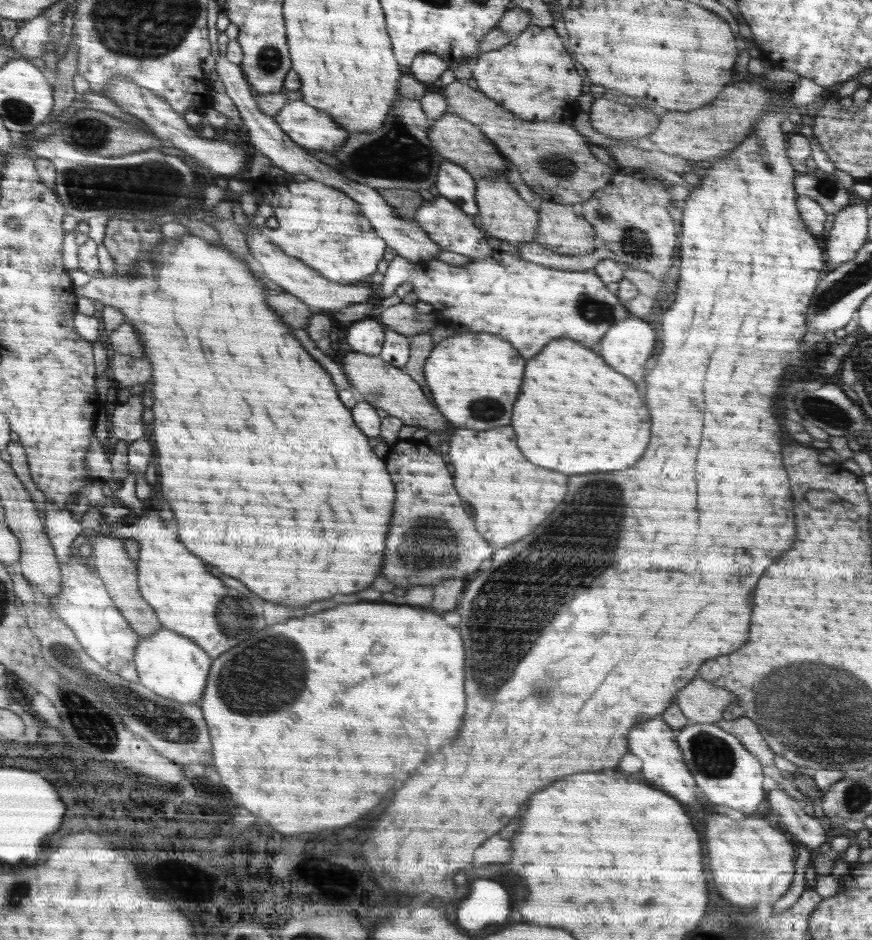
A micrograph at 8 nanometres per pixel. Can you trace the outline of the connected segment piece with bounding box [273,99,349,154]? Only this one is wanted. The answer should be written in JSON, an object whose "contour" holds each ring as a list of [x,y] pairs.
{"contour":[[[300,99],[288,101],[273,119],[304,150],[322,150],[334,154],[349,137],[349,132],[335,123],[334,116]]]}

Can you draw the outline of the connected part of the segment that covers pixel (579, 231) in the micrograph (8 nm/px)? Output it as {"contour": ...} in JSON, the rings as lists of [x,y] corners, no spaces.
{"contour":[[[543,201],[540,210],[537,238],[534,242],[563,255],[590,254],[595,250],[594,226],[582,216],[576,216],[572,205],[556,205]]]}

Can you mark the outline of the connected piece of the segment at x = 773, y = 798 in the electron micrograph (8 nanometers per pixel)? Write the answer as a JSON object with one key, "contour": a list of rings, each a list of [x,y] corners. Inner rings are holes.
{"contour":[[[774,785],[768,791],[768,798],[765,810],[769,810],[773,815],[779,815],[785,830],[802,845],[814,849],[827,842],[820,821],[816,817],[807,815],[803,805],[784,790]]]}

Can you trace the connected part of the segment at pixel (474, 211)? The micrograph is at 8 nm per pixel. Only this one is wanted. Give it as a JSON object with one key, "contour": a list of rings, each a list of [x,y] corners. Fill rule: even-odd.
{"contour":[[[443,159],[437,174],[435,186],[447,200],[460,204],[460,209],[469,216],[479,215],[479,205],[476,204],[476,179],[464,167]]]}

